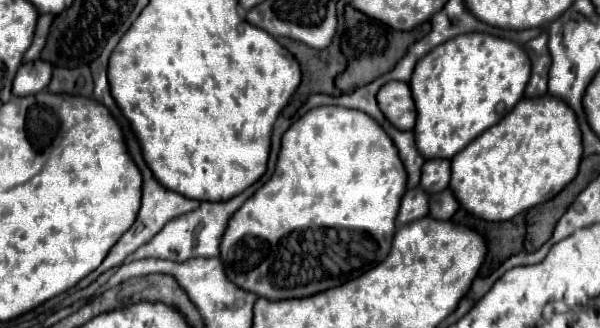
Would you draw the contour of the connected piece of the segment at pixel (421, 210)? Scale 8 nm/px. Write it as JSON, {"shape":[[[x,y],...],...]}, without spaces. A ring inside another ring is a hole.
{"shape":[[[420,187],[406,191],[406,195],[402,197],[402,203],[400,203],[398,217],[396,217],[398,223],[406,225],[406,223],[412,223],[426,215],[428,215],[428,195]]]}

